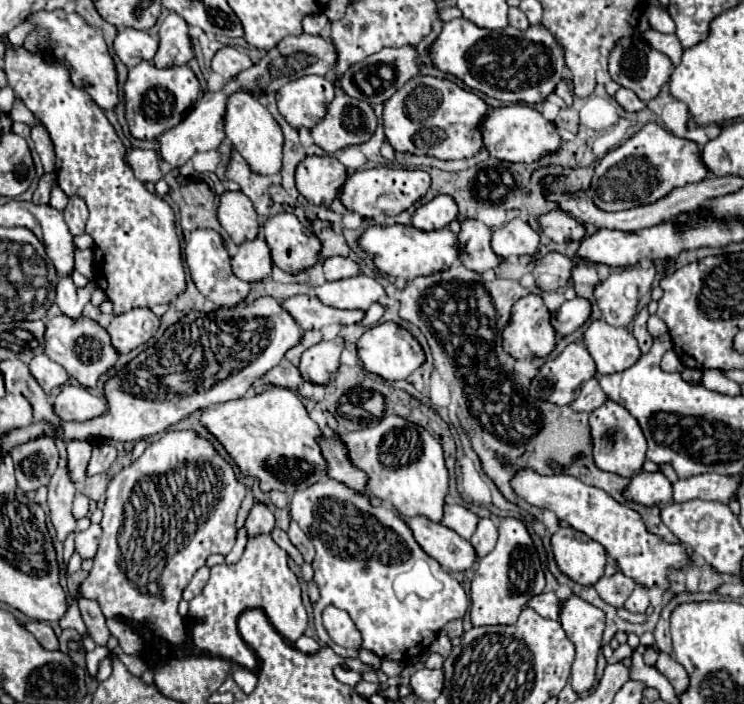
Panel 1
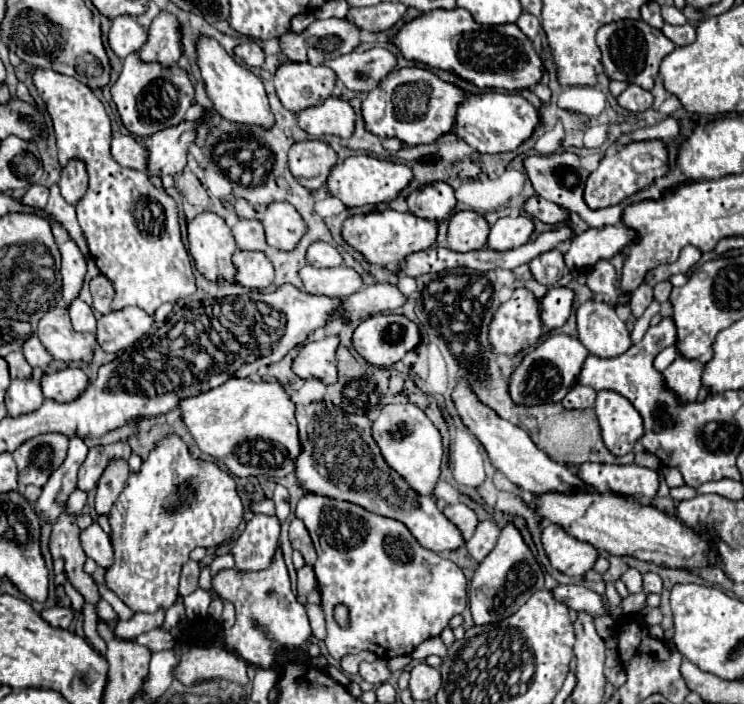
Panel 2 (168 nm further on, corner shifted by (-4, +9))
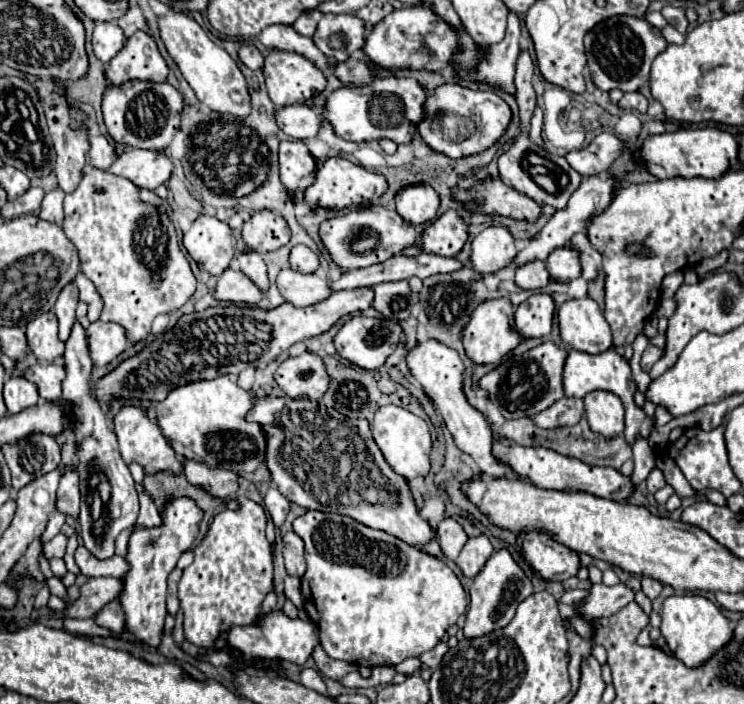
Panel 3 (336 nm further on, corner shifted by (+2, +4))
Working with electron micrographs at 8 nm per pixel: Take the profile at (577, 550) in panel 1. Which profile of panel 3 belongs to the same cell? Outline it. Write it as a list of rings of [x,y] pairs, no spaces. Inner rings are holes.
[[[543,531],[525,533],[521,547],[527,555],[527,563],[541,573],[545,581],[565,581],[579,571],[579,555]]]

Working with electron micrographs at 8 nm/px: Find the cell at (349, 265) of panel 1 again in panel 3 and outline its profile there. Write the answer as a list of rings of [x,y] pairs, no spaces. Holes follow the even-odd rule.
[[[297,245],[291,249],[289,263],[291,263],[291,269],[299,273],[313,273],[319,267],[319,257],[307,245]]]

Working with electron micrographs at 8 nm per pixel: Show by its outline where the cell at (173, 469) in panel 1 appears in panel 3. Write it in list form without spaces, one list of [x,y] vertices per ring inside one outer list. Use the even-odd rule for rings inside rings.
[[[183,495],[183,497],[169,497],[159,515],[161,515],[161,525],[157,527],[143,527],[143,525],[133,527],[125,555],[129,571],[121,579],[123,591],[119,593],[119,603],[123,605],[125,611],[127,629],[153,647],[159,643],[159,637],[163,633],[163,621],[167,615],[165,609],[167,577],[175,569],[181,553],[191,549],[191,545],[195,543],[203,519],[203,509],[195,503],[195,499]]]

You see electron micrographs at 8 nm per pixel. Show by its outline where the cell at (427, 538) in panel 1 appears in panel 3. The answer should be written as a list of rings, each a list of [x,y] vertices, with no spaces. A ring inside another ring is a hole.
[[[269,397],[257,399],[255,407],[247,413],[247,421],[259,423],[263,431],[267,431],[267,467],[273,483],[289,501],[305,509],[349,515],[355,521],[387,531],[413,547],[423,547],[435,539],[435,529],[419,515],[407,481],[387,465],[383,453],[375,445],[367,419],[349,419],[337,411],[329,413],[329,409],[323,413],[319,403],[311,403],[309,399]]]

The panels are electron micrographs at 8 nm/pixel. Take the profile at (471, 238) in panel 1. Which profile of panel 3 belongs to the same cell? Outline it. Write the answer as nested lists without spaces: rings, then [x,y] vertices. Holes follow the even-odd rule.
[[[457,211],[443,213],[431,227],[421,235],[421,247],[425,253],[443,257],[455,257],[469,239],[469,225]]]

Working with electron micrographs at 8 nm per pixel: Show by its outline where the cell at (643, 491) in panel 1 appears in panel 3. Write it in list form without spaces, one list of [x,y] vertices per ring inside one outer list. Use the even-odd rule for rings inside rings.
[[[495,443],[493,451],[495,451],[495,457],[501,463],[509,463],[519,477],[531,479],[531,483],[541,487],[541,489],[557,489],[557,491],[567,491],[567,493],[585,491],[585,493],[591,493],[591,495],[597,495],[597,497],[603,497],[603,499],[619,501],[619,503],[625,503],[635,491],[635,485],[633,485],[631,477],[625,477],[621,471],[617,471],[613,467],[585,465],[579,459],[559,455],[551,449],[521,447],[521,445],[515,445],[515,443],[507,447],[507,443]]]

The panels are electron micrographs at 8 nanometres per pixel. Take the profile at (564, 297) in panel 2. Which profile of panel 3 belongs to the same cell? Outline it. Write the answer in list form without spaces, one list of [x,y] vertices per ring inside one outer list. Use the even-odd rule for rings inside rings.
[[[547,293],[531,295],[515,311],[515,327],[523,337],[545,337],[551,333],[555,301]]]

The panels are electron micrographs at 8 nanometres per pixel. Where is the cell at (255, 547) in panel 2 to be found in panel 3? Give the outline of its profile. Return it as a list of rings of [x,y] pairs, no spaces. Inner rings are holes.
[[[241,499],[239,511],[223,511],[215,517],[207,537],[195,547],[195,561],[183,569],[179,601],[185,611],[185,639],[197,647],[211,647],[219,631],[233,625],[249,625],[259,617],[261,603],[273,585],[273,553],[265,537],[265,511],[251,499]]]

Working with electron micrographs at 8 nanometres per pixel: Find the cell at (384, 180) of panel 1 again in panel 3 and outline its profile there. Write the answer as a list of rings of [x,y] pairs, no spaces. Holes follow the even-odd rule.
[[[331,157],[317,167],[315,183],[309,189],[305,189],[305,201],[313,207],[339,211],[339,209],[353,207],[353,205],[369,205],[373,199],[381,197],[387,189],[389,189],[387,179],[381,173],[367,171],[365,167],[355,165],[343,157]]]

